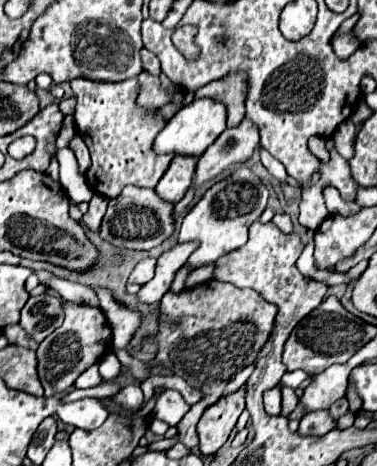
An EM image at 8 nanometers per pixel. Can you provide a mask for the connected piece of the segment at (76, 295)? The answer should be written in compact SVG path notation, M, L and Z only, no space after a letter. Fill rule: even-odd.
M47 275L45 279L40 280L40 284L47 287L51 293L57 293L61 299L65 301L71 301L71 303L81 303L81 305L93 305L93 307L99 307L99 299L95 295L93 289L87 289L83 285L77 285L77 283L71 283L71 281L63 281L63 279L57 279L53 275Z

